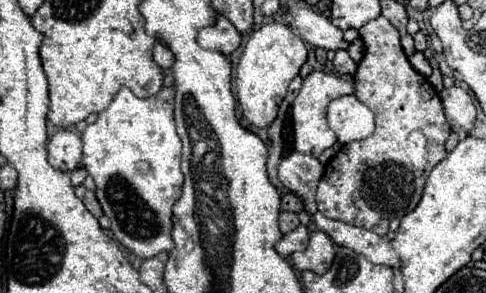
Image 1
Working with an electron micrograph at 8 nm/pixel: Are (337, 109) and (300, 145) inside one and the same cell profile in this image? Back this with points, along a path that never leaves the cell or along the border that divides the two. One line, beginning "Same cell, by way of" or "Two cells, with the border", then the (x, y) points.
Two cells, with the border (338, 145), (337, 136), (332, 132), (327, 121), (327, 107), (332, 100), (354, 93)

